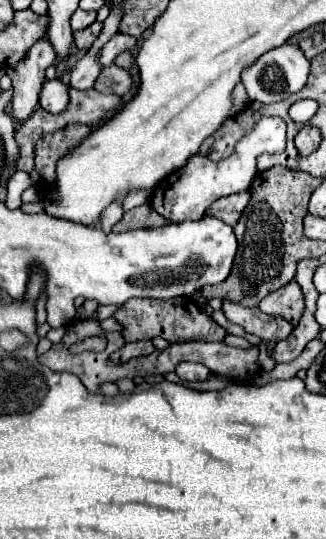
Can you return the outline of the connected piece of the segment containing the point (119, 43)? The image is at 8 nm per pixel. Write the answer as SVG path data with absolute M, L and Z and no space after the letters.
M117 32L103 48L101 48L101 54L99 54L99 62L101 62L101 66L109 66L109 64L113 64L113 60L121 54L121 52L125 52L125 50L131 50L133 46L135 46L135 42L137 42L137 38L133 38L133 36L129 36L129 34L121 34L121 32Z

